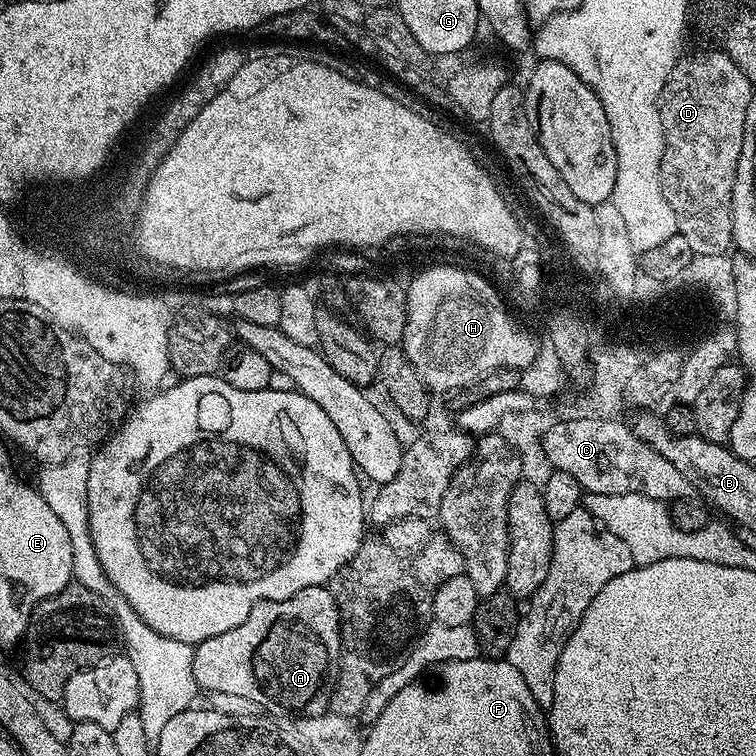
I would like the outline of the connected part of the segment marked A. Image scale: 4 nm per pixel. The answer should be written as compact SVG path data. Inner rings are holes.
M319 584L318 586L306 586L306 590L298 590L285 600L259 600L250 610L246 622L234 626L234 630L226 630L226 634L214 634L214 638L206 638L202 643L195 645L192 650L192 673L196 679L197 689L205 693L221 692L222 694L238 694L242 698L250 698L261 709L263 708L293 708L296 714L304 716L322 715L328 711L332 687L336 684L336 675L340 669L340 611L334 602L334 594L331 587Z

